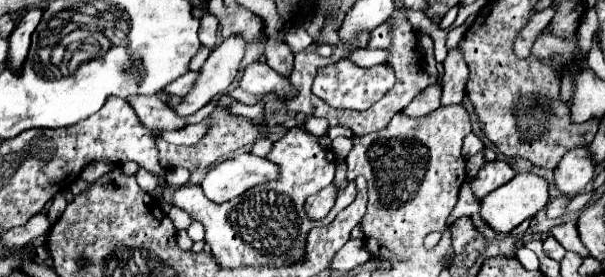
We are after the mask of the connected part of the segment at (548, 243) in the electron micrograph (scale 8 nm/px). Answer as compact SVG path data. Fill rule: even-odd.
M548 237L548 239L544 241L544 253L546 253L550 259L554 259L554 261L562 261L564 255L566 255L566 249L564 249L554 237Z

